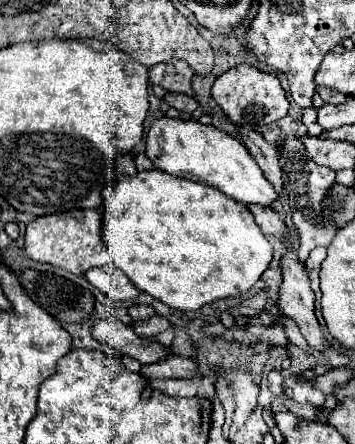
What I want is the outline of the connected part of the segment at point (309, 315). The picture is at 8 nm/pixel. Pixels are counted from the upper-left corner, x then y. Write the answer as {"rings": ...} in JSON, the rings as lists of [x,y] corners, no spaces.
{"rings":[[[287,246],[283,260],[283,284],[279,290],[279,306],[287,318],[297,322],[303,338],[313,350],[325,352],[331,344],[323,336],[321,326],[315,318],[315,294],[309,286],[303,264],[297,260],[297,252]]]}

